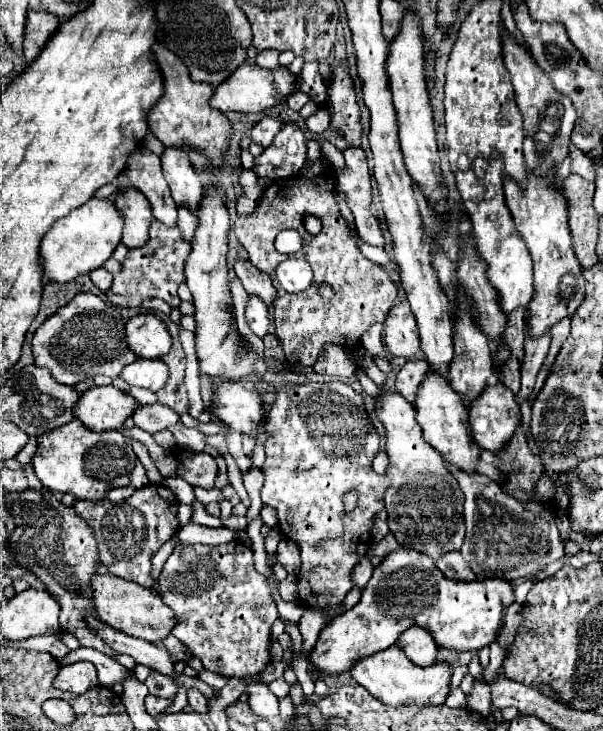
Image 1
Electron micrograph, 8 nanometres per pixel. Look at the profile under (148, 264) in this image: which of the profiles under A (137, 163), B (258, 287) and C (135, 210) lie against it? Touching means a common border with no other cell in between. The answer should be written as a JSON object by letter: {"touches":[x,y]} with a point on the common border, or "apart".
{"A":{"touches":[163,224]},"B":"apart","C":{"touches":[141,245]}}

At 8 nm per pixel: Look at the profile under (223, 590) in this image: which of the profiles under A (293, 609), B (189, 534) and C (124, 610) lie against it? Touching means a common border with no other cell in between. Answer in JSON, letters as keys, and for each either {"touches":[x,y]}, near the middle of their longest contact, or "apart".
{"A":{"touches":[275,603]},"B":{"touches":[207,544]},"C":{"touches":[172,611]}}

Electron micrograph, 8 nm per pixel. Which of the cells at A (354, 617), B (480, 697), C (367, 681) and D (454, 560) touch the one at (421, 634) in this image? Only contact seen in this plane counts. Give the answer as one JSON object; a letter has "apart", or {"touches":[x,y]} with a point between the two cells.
{"A":{"touches":[420,627]},"B":"apart","C":{"touches":[413,661]},"D":"apart"}

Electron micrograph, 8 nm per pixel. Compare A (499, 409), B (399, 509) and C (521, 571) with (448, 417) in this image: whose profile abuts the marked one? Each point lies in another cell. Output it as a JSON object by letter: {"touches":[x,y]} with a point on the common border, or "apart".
{"A":{"touches":[470,429]},"B":{"touches":[423,435]},"C":{"touches":[459,469]}}

